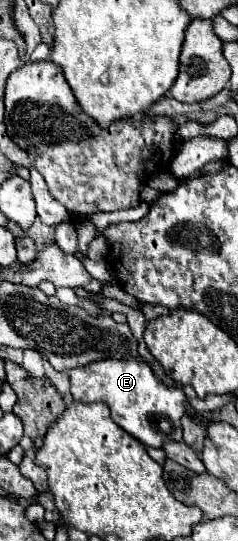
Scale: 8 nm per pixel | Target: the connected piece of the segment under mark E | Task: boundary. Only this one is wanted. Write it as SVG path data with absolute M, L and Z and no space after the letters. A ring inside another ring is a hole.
M136 357L92 361L88 365L70 369L68 375L70 393L74 399L82 403L106 403L118 427L122 427L142 445L160 447L164 441L182 441L180 417L186 413L186 393L182 387L166 387L154 377L150 367L140 363Z

